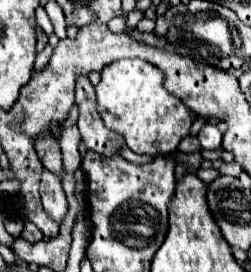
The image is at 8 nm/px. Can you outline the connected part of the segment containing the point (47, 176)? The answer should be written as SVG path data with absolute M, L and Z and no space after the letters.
M44 169L42 173L42 183L40 183L40 195L42 195L42 205L48 211L48 215L56 221L62 221L62 217L68 211L68 203L66 203L66 195L62 191L62 183L58 179L58 175L54 175L52 171Z

